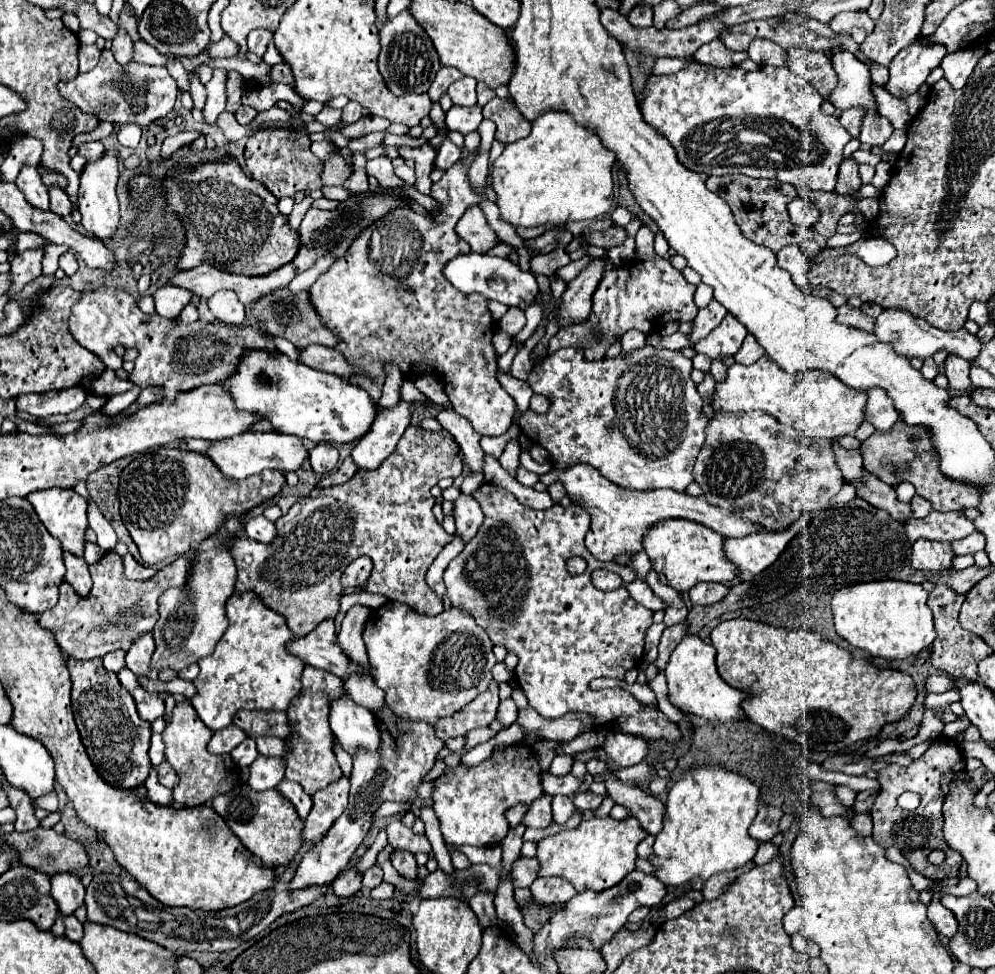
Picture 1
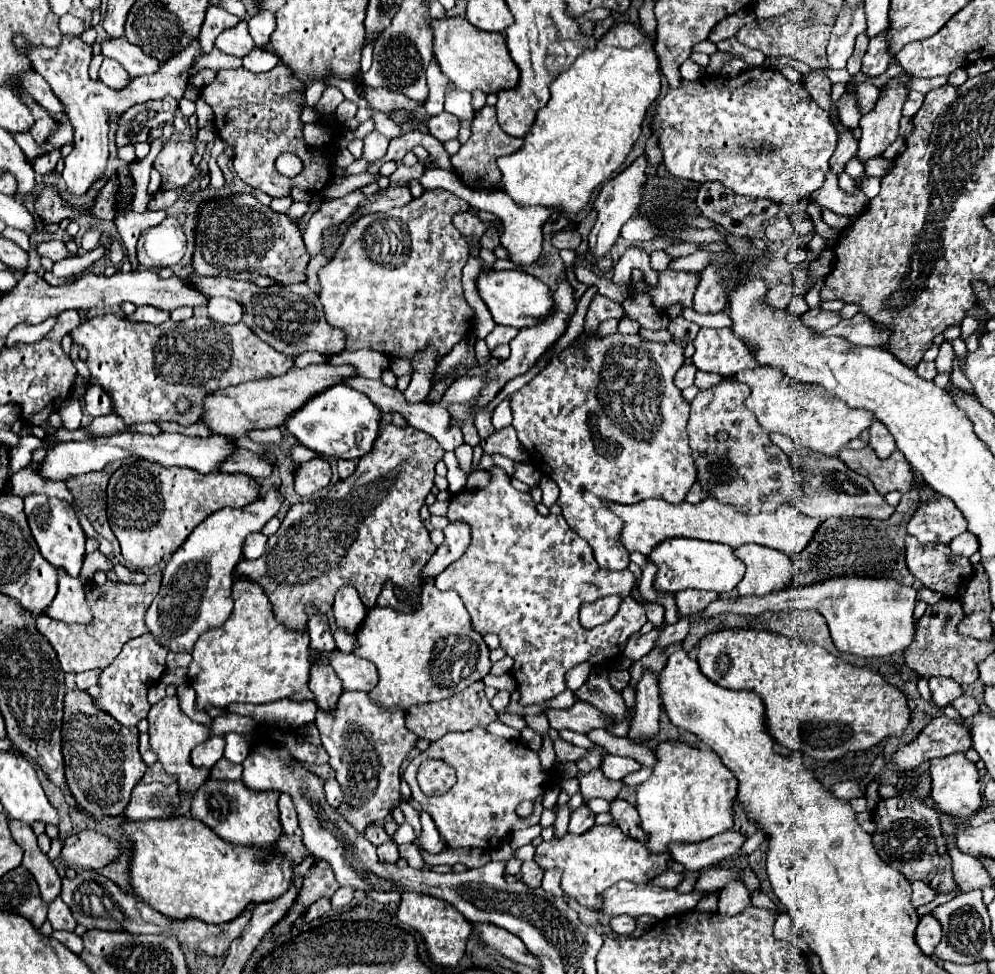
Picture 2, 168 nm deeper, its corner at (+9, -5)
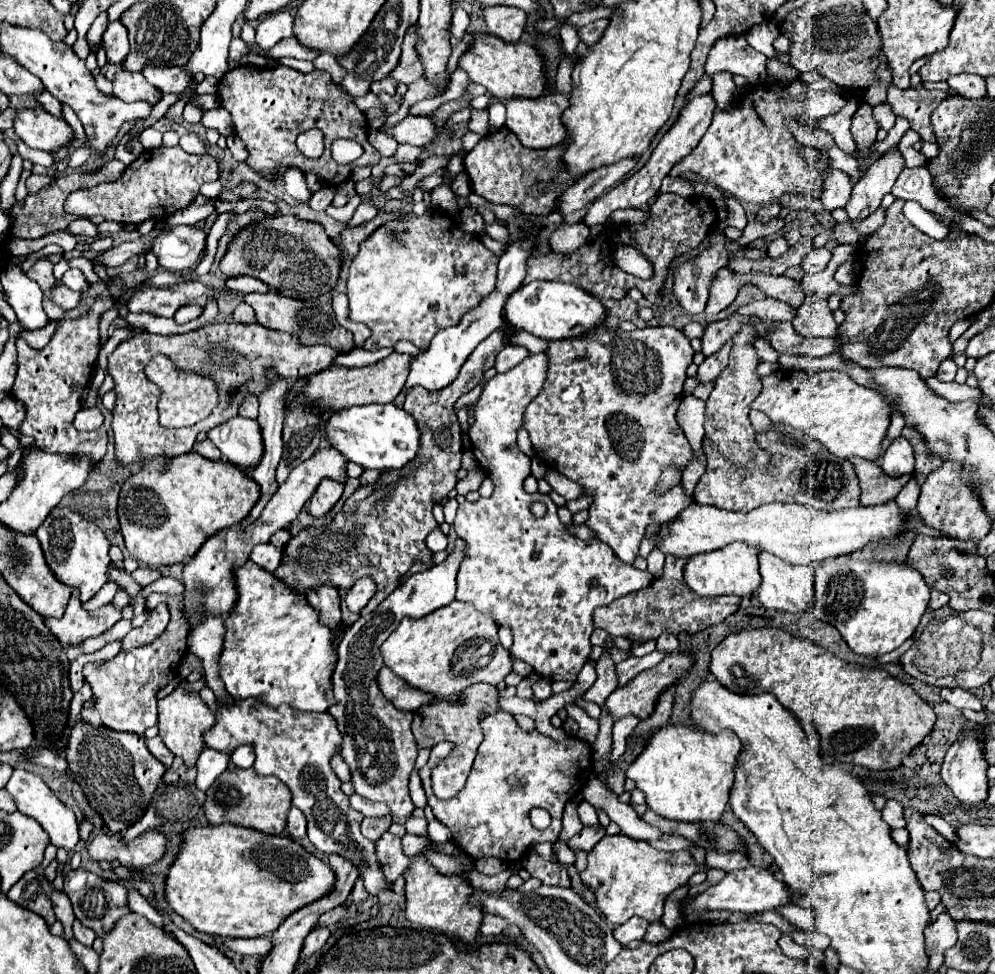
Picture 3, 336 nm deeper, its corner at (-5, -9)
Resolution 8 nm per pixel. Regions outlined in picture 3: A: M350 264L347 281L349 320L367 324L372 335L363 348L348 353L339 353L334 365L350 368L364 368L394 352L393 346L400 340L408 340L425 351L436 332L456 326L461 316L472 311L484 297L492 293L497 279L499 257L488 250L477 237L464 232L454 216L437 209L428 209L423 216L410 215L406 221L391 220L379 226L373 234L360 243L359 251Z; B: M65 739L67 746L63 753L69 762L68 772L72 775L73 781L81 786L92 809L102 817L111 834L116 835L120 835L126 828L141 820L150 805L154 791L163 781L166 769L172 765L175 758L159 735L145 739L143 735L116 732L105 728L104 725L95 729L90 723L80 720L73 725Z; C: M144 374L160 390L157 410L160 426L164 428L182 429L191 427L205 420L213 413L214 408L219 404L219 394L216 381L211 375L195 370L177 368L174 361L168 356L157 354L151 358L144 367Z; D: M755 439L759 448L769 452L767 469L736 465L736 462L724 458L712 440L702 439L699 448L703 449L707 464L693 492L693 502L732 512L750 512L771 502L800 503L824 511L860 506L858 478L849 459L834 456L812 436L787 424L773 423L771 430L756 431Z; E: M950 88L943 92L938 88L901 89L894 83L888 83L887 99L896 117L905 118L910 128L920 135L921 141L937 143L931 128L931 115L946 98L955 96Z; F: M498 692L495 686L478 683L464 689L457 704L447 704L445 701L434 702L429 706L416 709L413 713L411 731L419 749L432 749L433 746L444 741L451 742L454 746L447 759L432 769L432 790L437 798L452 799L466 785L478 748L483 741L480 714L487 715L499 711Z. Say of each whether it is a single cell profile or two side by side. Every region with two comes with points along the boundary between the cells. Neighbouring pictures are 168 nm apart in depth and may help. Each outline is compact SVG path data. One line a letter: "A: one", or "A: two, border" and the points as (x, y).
A: two, border (392, 347), (380, 347), (374, 350), (363, 349)
B: two, border (145, 739), (145, 747), (166, 768)
C: one
D: one
E: one
F: one

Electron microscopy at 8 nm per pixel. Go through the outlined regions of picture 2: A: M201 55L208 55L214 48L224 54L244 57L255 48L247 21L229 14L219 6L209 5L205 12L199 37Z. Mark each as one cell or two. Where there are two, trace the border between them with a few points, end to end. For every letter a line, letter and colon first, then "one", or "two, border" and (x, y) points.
A: two, border (239, 19), (234, 25), (224, 29), (215, 38), (215, 47)

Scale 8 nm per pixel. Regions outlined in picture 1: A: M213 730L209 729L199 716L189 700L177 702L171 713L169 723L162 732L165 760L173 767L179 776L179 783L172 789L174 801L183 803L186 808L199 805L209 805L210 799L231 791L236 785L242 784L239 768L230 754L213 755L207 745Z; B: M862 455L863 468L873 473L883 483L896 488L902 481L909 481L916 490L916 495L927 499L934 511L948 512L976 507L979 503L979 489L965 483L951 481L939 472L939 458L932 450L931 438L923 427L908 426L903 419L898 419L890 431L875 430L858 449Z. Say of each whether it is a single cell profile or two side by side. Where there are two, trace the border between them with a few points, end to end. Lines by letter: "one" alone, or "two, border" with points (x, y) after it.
A: one
B: one

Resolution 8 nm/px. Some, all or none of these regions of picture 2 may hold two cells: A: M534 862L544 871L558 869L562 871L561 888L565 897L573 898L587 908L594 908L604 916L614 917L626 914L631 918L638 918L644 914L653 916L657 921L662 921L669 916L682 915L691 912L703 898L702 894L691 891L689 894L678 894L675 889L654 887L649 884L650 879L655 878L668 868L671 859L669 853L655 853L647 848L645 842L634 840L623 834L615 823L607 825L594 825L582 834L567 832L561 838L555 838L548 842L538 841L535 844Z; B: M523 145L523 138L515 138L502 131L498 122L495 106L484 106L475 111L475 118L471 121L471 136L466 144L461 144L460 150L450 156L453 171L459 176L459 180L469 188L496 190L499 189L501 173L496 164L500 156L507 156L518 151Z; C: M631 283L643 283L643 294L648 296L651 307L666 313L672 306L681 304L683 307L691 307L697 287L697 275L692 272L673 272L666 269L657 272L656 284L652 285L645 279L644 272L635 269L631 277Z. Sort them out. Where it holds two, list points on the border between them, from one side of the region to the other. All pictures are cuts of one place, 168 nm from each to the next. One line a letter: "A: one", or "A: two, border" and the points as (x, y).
A: two, border (648, 883), (629, 880), (620, 880), (614, 883), (601, 894), (599, 910)
B: one
C: one

